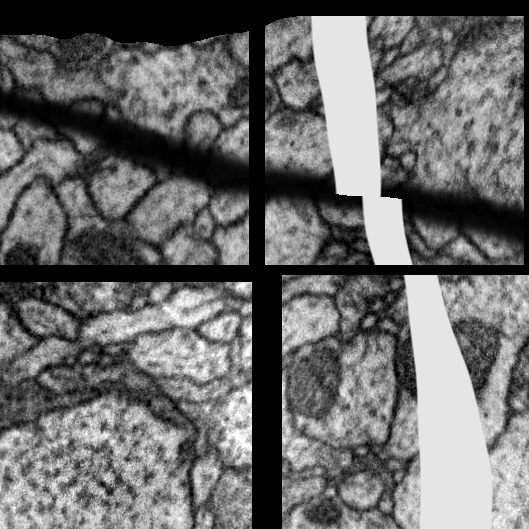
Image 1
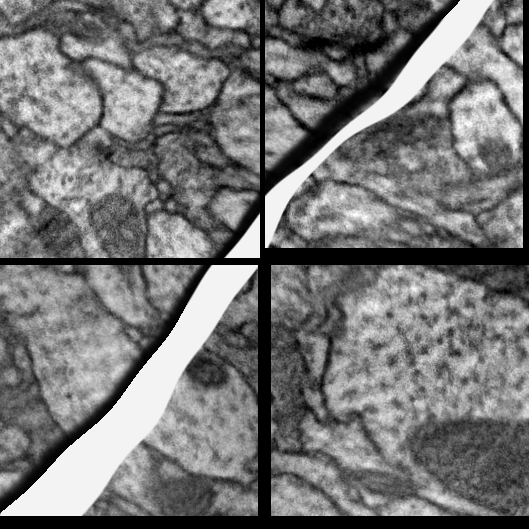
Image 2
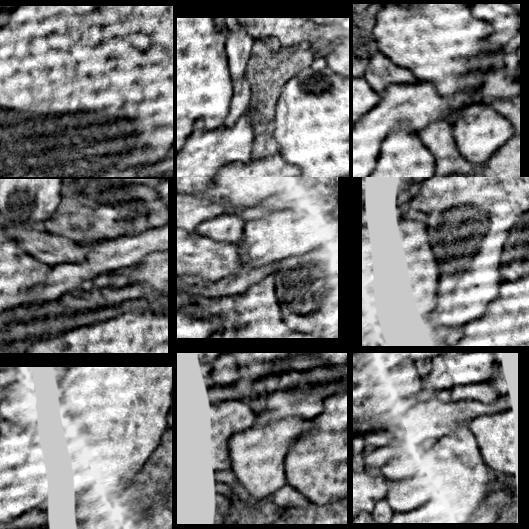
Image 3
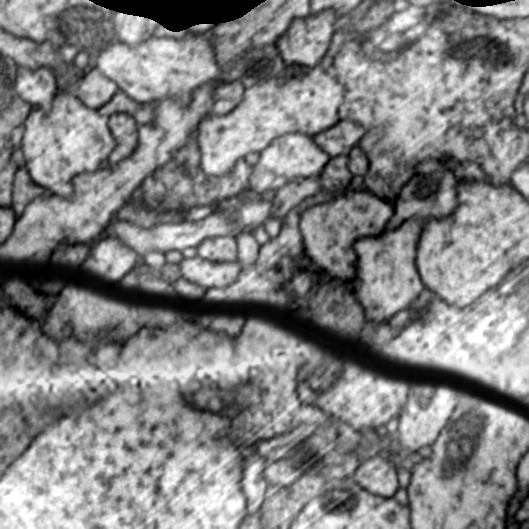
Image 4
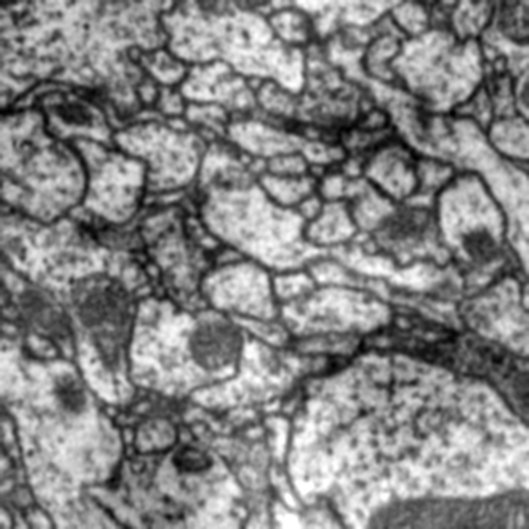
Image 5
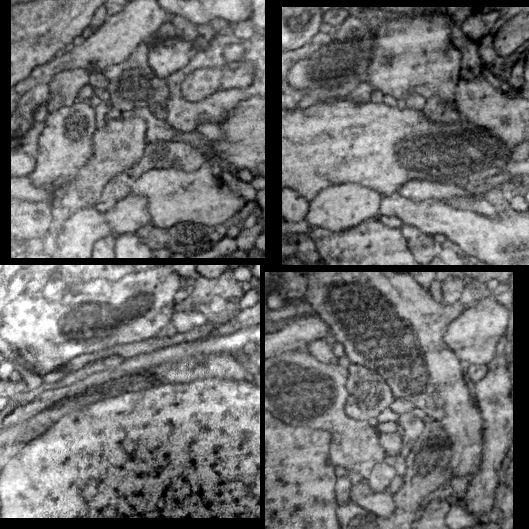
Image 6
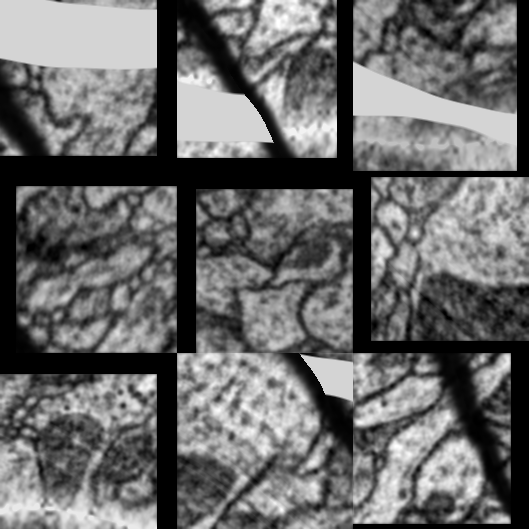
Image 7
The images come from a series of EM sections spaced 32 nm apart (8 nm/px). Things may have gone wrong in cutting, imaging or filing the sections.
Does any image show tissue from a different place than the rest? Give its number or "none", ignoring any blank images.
6

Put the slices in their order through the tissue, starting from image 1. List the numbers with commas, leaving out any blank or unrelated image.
1, 3, 2, 5, 7, 4

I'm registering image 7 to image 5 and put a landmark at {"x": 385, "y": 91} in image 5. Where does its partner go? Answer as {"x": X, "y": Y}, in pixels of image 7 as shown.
{"x": 479, "y": 378}

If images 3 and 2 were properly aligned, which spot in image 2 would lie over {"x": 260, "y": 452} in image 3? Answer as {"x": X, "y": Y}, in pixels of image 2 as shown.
{"x": 127, "y": 95}

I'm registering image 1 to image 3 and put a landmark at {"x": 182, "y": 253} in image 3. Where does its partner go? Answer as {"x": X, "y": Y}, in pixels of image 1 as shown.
{"x": 176, "y": 355}

